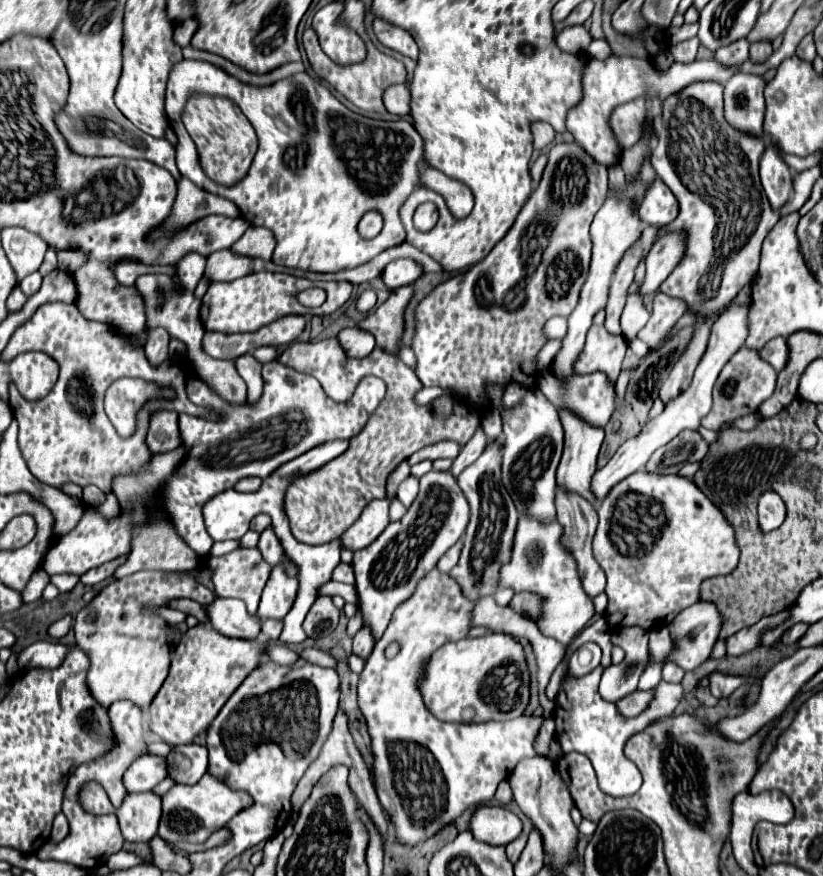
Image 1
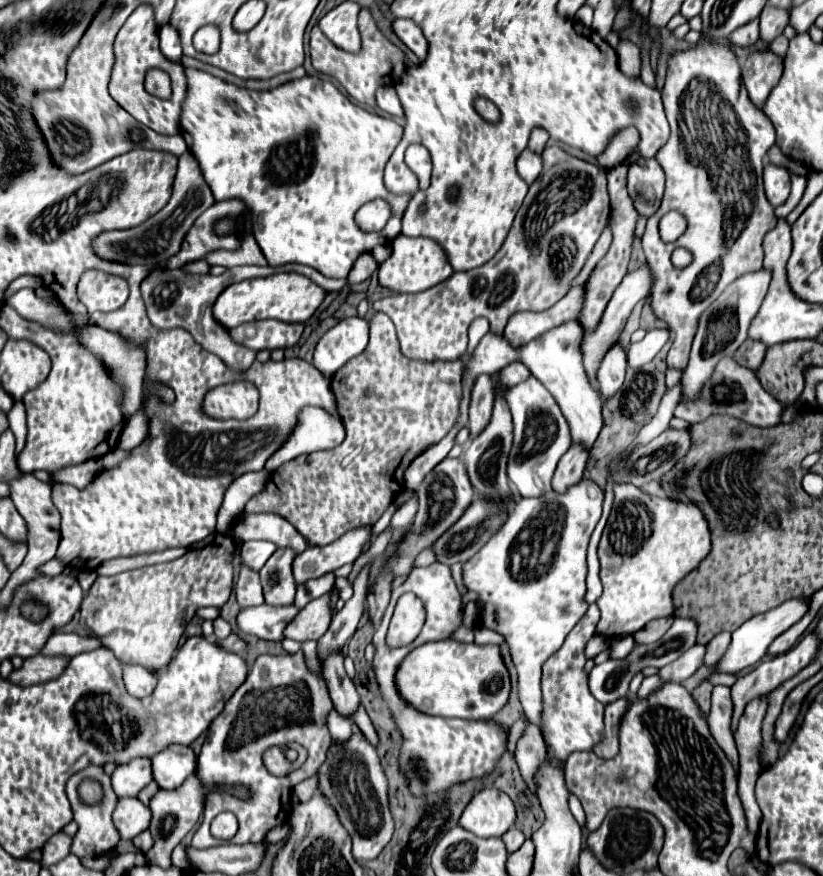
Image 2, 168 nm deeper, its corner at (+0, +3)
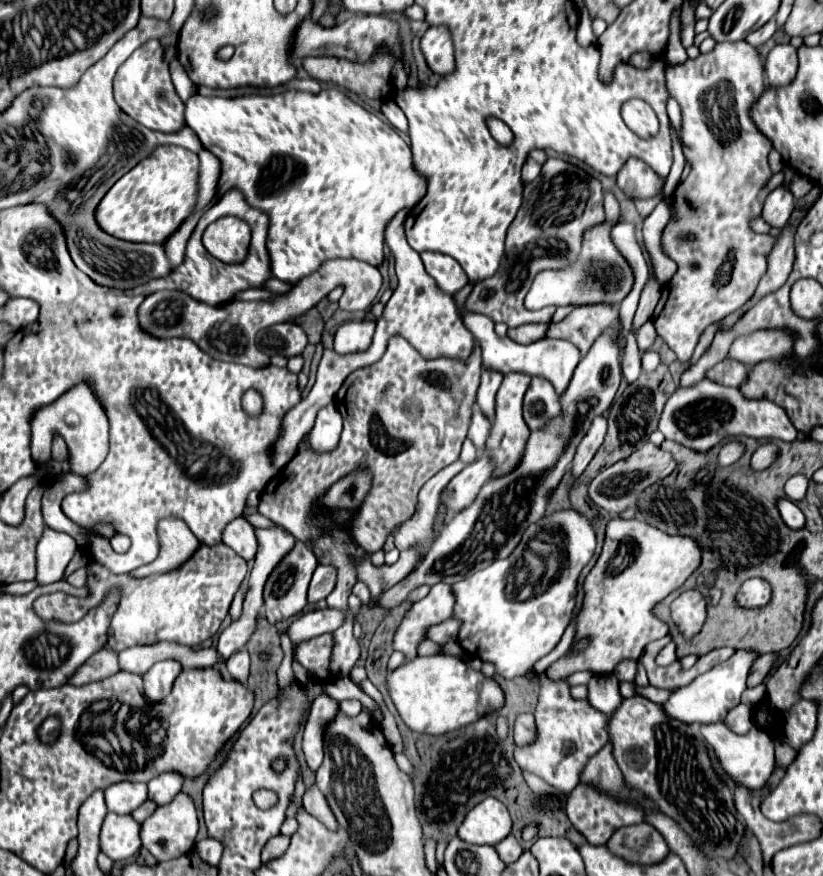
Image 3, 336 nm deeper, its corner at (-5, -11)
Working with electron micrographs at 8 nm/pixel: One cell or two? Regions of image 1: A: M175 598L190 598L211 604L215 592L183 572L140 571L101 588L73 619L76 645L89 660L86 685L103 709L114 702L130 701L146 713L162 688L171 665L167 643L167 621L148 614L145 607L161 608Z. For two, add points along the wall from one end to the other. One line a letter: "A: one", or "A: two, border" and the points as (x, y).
A: one

